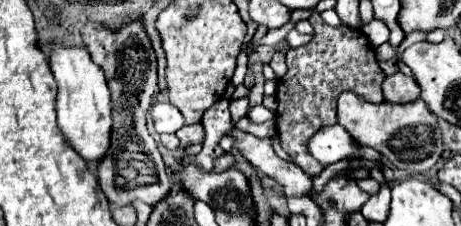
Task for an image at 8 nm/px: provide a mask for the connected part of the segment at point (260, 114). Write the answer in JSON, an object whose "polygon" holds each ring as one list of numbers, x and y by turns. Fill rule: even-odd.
{"polygon":[[257,105,257,107,251,107,249,111,249,119,253,123,265,123,265,121,273,121,275,119,275,111,263,107,263,105]]}

